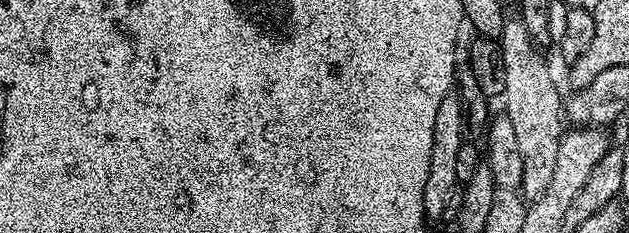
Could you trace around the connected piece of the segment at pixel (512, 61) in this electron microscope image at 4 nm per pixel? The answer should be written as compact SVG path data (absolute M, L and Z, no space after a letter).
M520 19L505 20L504 30L499 37L500 50L502 51L502 63L504 64L504 78L506 87L502 94L504 101L503 112L514 123L514 136L518 138L518 148L522 150L522 183L519 192L528 199L539 199L542 191L546 191L551 176L554 175L554 166L558 163L558 143L562 136L562 93L556 90L556 81L552 78L552 69L548 61L543 57L541 50L532 40L530 31L526 29Z

